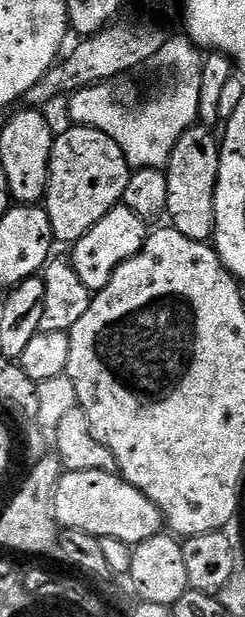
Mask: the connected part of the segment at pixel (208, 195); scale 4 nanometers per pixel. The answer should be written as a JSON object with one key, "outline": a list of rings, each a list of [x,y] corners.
{"outline":[[[195,126],[176,142],[164,171],[168,178],[168,206],[166,216],[169,223],[184,238],[192,238],[201,244],[207,243],[214,235],[216,222],[216,186],[222,150],[219,137],[213,136],[206,126]]]}

